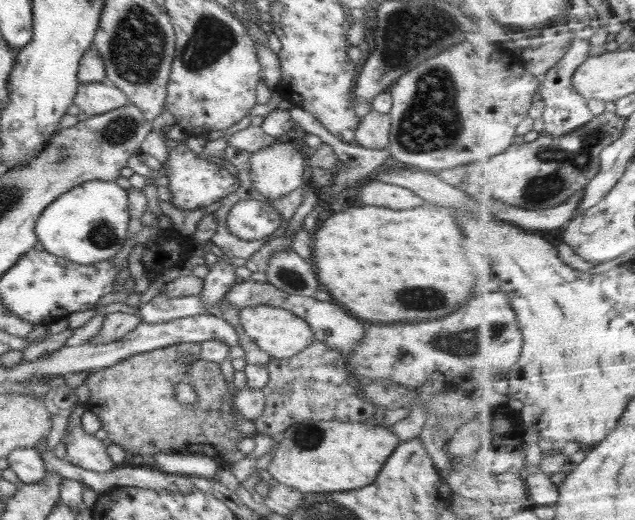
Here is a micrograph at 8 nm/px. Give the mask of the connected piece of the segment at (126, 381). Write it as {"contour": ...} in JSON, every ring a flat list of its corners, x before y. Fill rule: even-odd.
{"contour":[[181,343,166,348,133,354,118,364,92,371,85,380,90,388,90,398,85,403,88,410,92,411,100,419,102,430,106,430,107,436,114,444,118,444,125,451,133,455,145,455,161,453,162,450,171,450,172,453,195,453,206,455,216,460,219,466,230,466,227,462,227,452,237,448,237,442,242,434,236,427,235,419,243,418,238,412,236,418,231,414,231,401,235,400,229,394,224,374,220,370,219,363,201,359,200,344],[189,352,191,363,183,365,179,356],[187,382,197,392,196,402,193,405,184,406,174,396,175,384]]}

